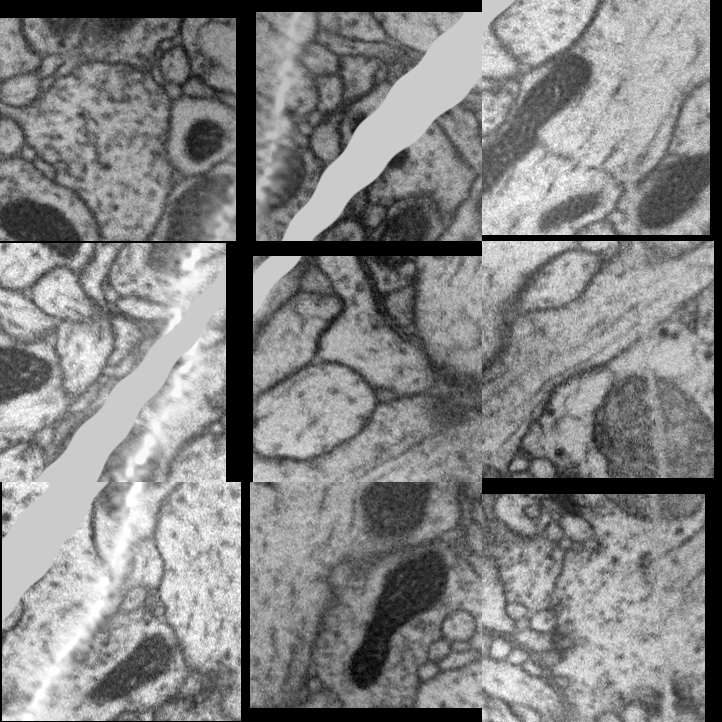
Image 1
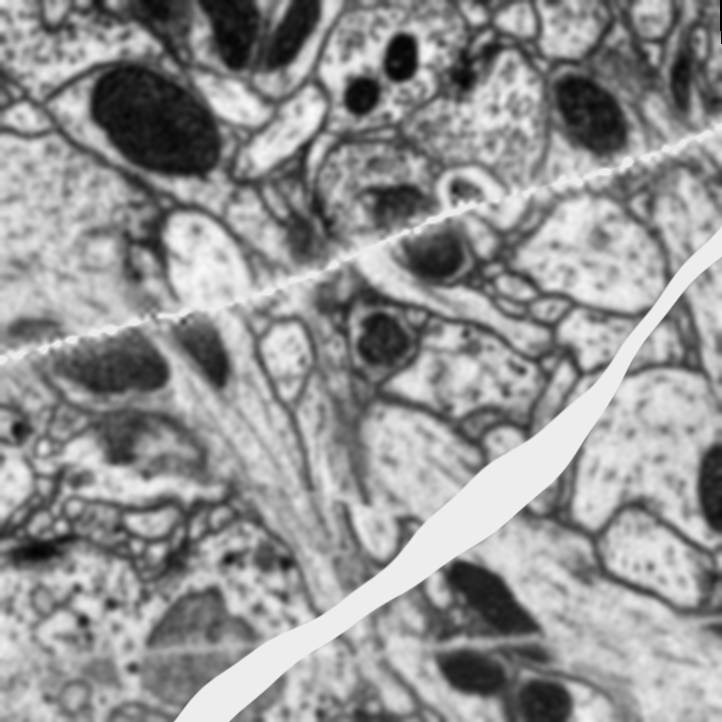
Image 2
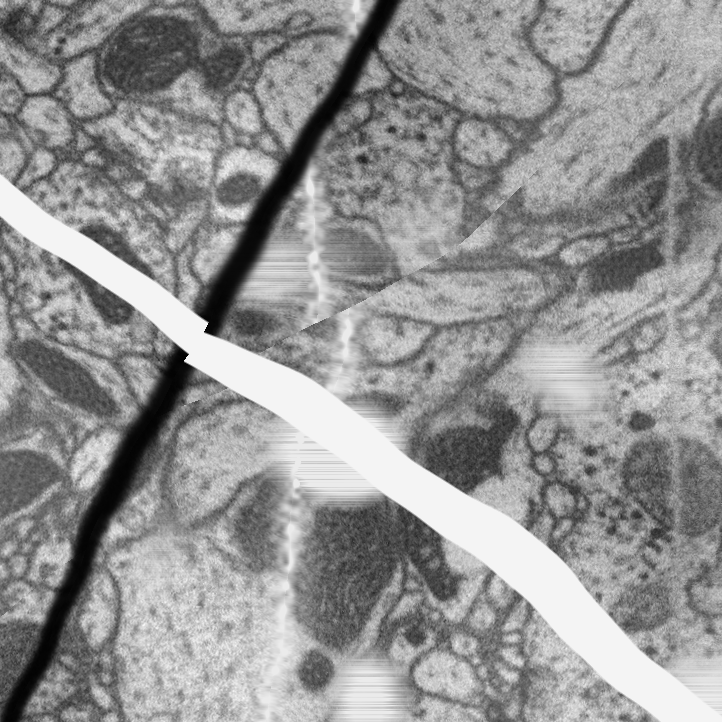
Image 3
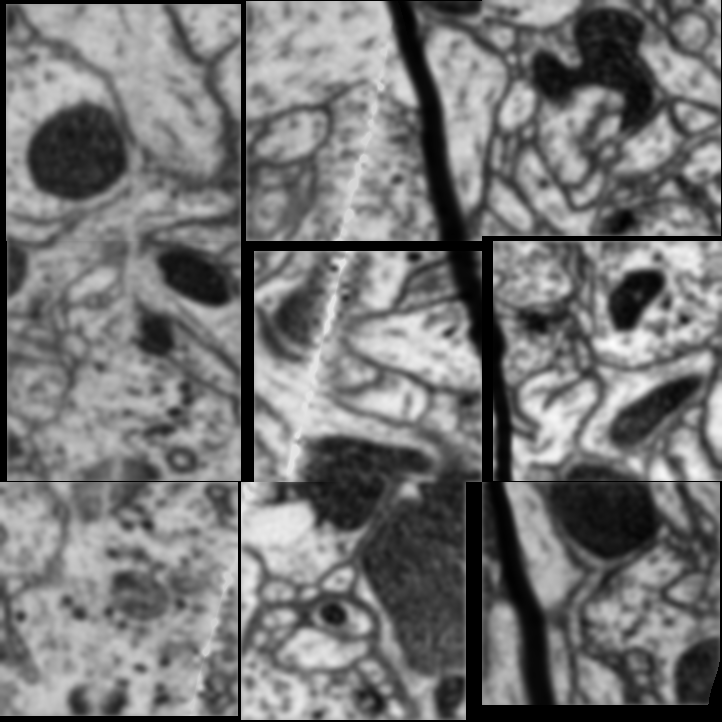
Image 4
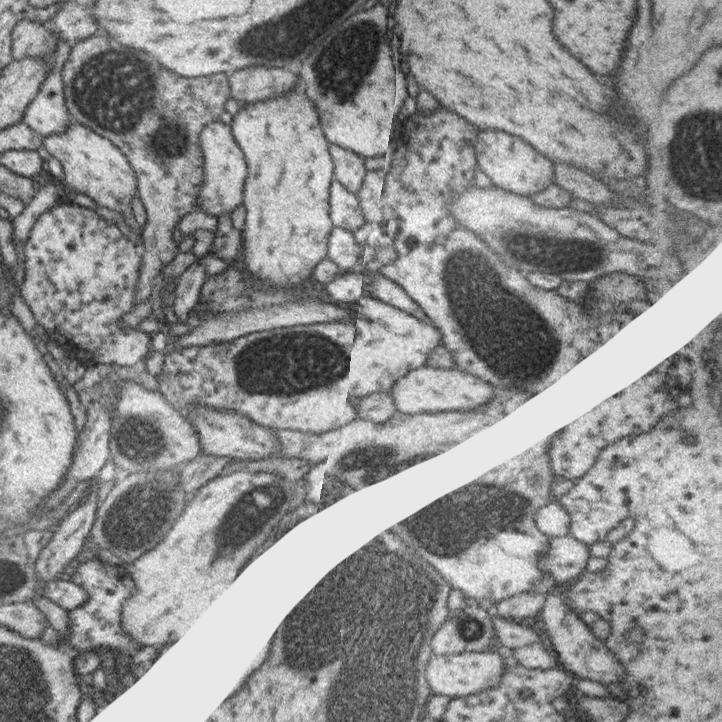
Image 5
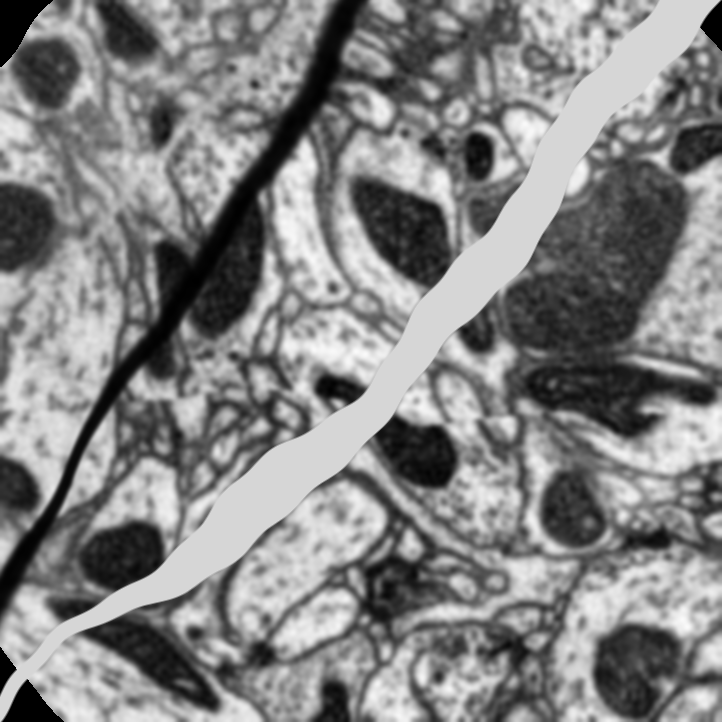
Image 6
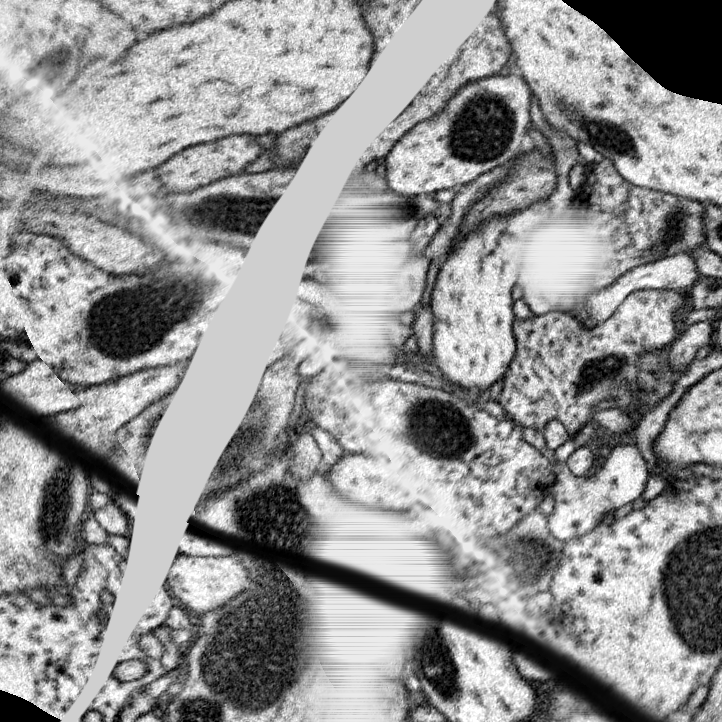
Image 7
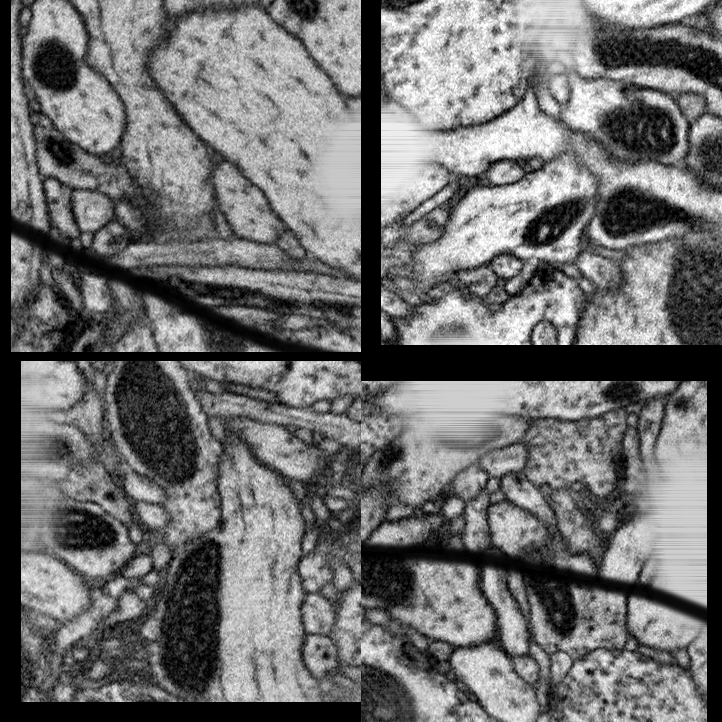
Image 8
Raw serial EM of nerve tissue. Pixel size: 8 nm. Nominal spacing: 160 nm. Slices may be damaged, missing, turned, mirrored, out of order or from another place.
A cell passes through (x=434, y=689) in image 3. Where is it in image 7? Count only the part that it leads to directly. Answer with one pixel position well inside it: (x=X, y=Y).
(x=203, y=584)

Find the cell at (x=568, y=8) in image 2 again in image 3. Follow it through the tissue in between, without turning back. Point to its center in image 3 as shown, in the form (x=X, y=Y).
(x=79, y=89)

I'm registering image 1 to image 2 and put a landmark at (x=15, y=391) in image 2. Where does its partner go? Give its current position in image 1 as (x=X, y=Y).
(x=423, y=604)

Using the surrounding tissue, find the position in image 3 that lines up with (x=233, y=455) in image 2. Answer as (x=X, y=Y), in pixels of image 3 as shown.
(x=489, y=395)

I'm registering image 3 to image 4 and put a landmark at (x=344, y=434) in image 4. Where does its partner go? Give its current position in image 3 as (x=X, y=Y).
(x=465, y=397)

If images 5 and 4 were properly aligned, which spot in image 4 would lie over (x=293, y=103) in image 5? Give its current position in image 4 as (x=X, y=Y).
(x=456, y=72)

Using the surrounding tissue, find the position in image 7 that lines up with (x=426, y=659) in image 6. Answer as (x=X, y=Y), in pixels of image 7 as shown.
(x=620, y=352)

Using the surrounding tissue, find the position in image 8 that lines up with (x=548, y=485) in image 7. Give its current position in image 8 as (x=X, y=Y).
(x=552, y=693)

